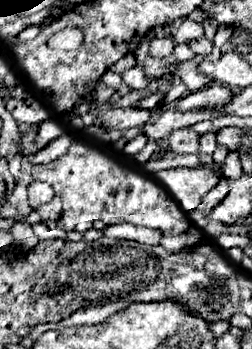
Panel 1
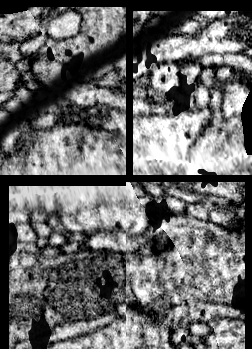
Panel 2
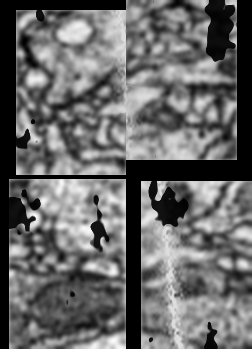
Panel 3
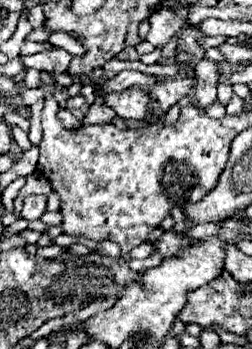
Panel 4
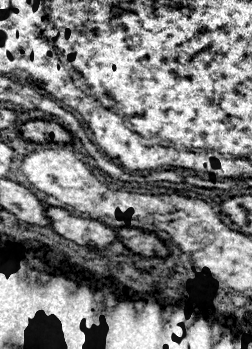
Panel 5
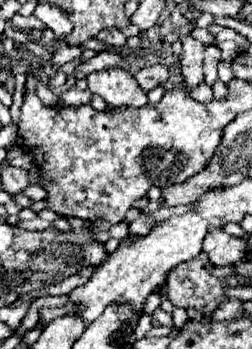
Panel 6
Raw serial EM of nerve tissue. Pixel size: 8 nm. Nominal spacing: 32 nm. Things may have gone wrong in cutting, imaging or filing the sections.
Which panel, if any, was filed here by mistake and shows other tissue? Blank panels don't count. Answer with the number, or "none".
5

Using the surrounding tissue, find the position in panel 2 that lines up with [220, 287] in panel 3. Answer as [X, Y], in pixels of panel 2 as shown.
[199, 239]

